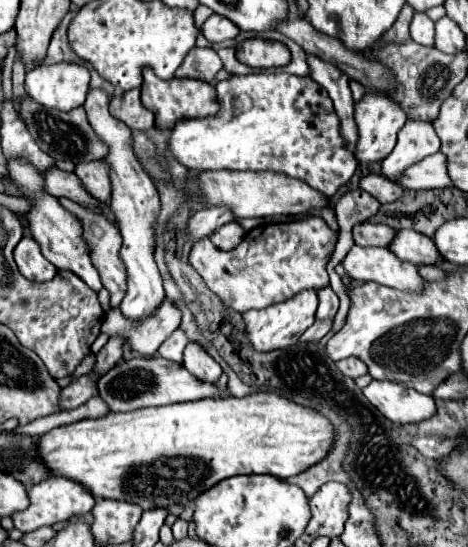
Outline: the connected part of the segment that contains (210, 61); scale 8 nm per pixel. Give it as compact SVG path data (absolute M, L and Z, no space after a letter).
M193 47L177 67L175 77L193 77L211 83L221 67L221 59L211 47Z

